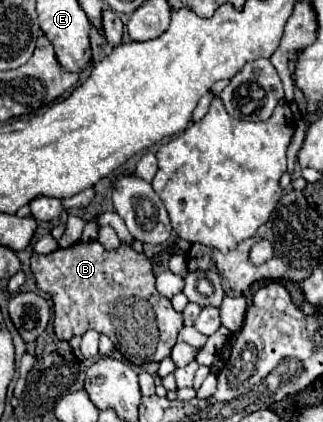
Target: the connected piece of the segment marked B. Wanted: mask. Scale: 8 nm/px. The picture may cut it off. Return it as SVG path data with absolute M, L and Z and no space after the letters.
M97 240L77 242L69 248L59 248L51 254L43 254L43 256L33 254L31 270L37 280L39 290L47 292L53 300L53 310L55 310L53 328L59 340L71 340L71 336L83 334L93 328L109 336L115 348L133 364L161 362L165 356L171 354L177 332L183 328L183 316L181 312L173 310L169 298L161 296L155 290L151 260L145 254L135 252L129 244L121 244L117 250L107 252Z

